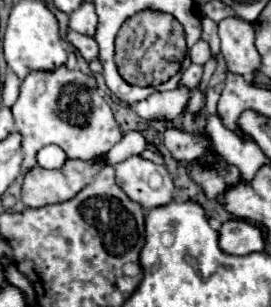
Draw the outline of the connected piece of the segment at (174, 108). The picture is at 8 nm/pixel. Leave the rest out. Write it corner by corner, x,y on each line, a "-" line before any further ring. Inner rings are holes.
176,88
170,92
154,92
146,100
132,104
132,110
142,118
172,120
186,108
188,100
190,100
190,92

